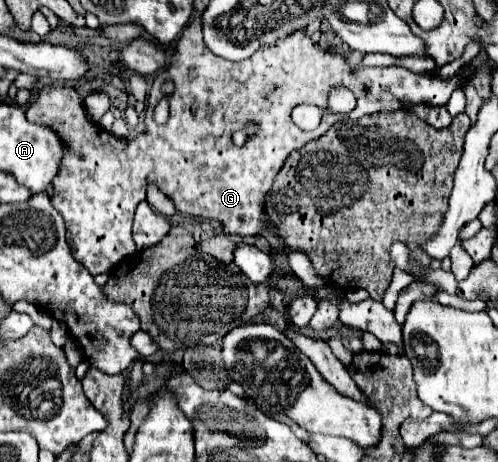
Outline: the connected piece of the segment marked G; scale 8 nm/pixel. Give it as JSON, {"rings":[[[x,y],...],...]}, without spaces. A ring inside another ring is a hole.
{"rings":[[[195,18],[193,24],[187,24],[187,26],[183,28],[181,38],[179,38],[179,42],[177,42],[177,52],[175,52],[175,56],[173,56],[173,60],[171,60],[171,66],[165,68],[165,70],[161,70],[161,72],[155,76],[155,80],[153,80],[153,86],[151,86],[151,92],[149,92],[149,98],[147,98],[147,110],[145,110],[145,132],[141,132],[135,140],[117,138],[117,136],[105,132],[99,124],[95,124],[95,122],[87,116],[85,106],[83,106],[83,100],[81,100],[79,92],[77,92],[73,86],[43,86],[43,88],[37,92],[35,100],[25,108],[25,114],[29,116],[29,120],[37,120],[39,124],[49,124],[49,128],[53,128],[53,130],[65,140],[67,152],[65,152],[65,160],[63,160],[63,164],[61,164],[61,172],[57,174],[57,180],[53,180],[53,196],[51,196],[51,202],[53,202],[53,206],[55,206],[55,208],[63,214],[63,218],[65,218],[65,226],[67,226],[67,242],[69,242],[69,248],[71,248],[71,252],[73,252],[73,258],[75,258],[77,262],[81,262],[91,274],[103,274],[103,272],[113,270],[113,266],[119,264],[123,258],[135,254],[135,242],[133,242],[133,238],[131,238],[133,214],[135,214],[137,204],[139,204],[141,200],[145,200],[145,196],[147,196],[147,186],[149,186],[149,184],[157,184],[157,186],[161,188],[161,192],[173,200],[177,212],[183,212],[183,214],[195,214],[195,216],[203,216],[203,218],[219,218],[219,220],[223,222],[225,232],[229,232],[229,234],[241,234],[241,236],[253,236],[253,234],[259,234],[259,232],[263,230],[263,222],[265,222],[265,216],[263,216],[265,194],[269,192],[269,188],[271,188],[271,184],[273,184],[273,178],[275,178],[277,172],[281,170],[285,158],[287,158],[293,150],[305,146],[305,144],[311,142],[311,140],[317,140],[317,138],[323,136],[323,134],[329,130],[329,126],[335,124],[335,122],[359,120],[361,116],[367,116],[367,114],[373,114],[373,112],[381,112],[381,110],[393,112],[393,110],[403,108],[405,104],[433,104],[433,106],[443,106],[443,104],[449,100],[453,88],[459,88],[459,86],[461,86],[461,80],[457,80],[457,74],[455,74],[449,82],[443,82],[439,76],[429,78],[429,76],[425,76],[425,74],[415,74],[415,72],[411,72],[411,70],[407,70],[407,68],[399,68],[399,66],[365,68],[365,70],[355,72],[353,68],[347,66],[347,62],[345,62],[341,56],[331,54],[331,52],[325,52],[325,50],[321,50],[317,44],[313,44],[311,38],[305,36],[305,30],[299,30],[299,32],[291,34],[289,38],[279,40],[275,46],[261,46],[251,58],[247,58],[247,60],[243,60],[243,62],[229,62],[229,60],[225,60],[225,58],[215,56],[215,54],[205,46],[203,36],[201,36],[201,20]],[[165,82],[173,82],[175,90],[173,90],[173,92],[169,94],[169,98],[167,98],[167,102],[169,102],[169,110],[171,110],[169,122],[167,122],[165,126],[159,126],[159,124],[155,124],[151,112],[153,112],[153,106],[163,98],[163,90],[161,90],[161,88],[163,88]],[[333,86],[345,86],[345,88],[351,88],[351,90],[355,92],[355,96],[357,96],[357,106],[355,106],[351,112],[347,112],[347,114],[335,114],[335,112],[327,110],[327,100],[329,100],[329,92],[331,92]],[[297,104],[315,104],[315,106],[319,106],[319,108],[323,110],[321,126],[315,128],[315,130],[311,130],[311,132],[305,132],[305,130],[301,130],[299,126],[295,126],[295,122],[291,120],[291,110],[293,110]],[[251,122],[257,126],[257,132],[255,132],[253,136],[249,136],[247,142],[245,142],[243,146],[237,148],[237,146],[233,144],[233,140],[231,140],[231,134],[233,134],[235,130],[243,130],[243,128],[247,128]]]}

